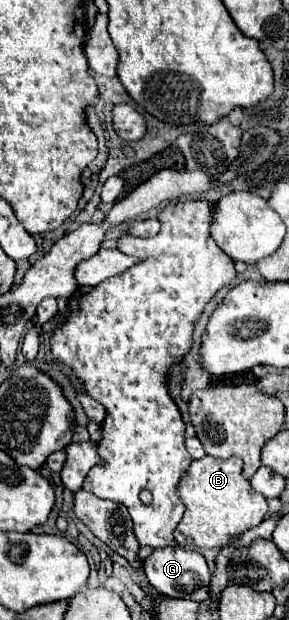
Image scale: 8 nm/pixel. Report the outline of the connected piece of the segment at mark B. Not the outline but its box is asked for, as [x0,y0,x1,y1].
[174,457,266,549]

